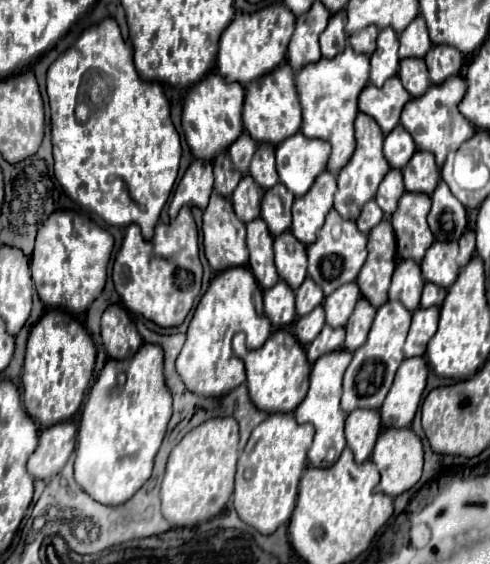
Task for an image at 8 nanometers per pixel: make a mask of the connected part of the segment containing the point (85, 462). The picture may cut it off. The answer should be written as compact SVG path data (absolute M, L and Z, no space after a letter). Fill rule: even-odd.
M143 343L143 345L139 347L139 351L137 351L133 357L129 357L129 359L109 359L109 361L105 363L99 379L97 379L95 385L91 387L89 397L87 397L87 401L85 401L85 405L83 405L83 411L81 411L79 433L77 433L77 449L75 449L75 481L79 483L79 487L81 487L87 495L91 495L95 501L105 503L105 505L121 505L121 503L125 503L127 499L131 499L131 497L137 493L137 489L139 489L139 487L149 479L149 475L151 475L153 459L155 459L155 455L157 455L157 451L159 451L159 447L161 447L161 441L163 441L163 437L165 437L169 419L171 419L171 393L169 393L169 389L167 389L167 385L165 385L165 379L163 379L163 349L161 349L159 345ZM119 373L125 375L125 385L123 385L121 391L117 389L117 375L119 375Z

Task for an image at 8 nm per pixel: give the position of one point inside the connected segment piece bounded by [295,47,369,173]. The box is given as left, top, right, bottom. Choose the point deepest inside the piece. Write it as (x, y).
(328, 90)

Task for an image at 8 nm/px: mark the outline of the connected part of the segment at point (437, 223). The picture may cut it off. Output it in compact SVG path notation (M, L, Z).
M439 181L435 193L431 195L431 211L427 223L439 241L459 241L467 229L467 209L443 181Z

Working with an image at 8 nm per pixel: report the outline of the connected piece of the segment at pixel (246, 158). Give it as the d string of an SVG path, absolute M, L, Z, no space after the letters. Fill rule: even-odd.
M241 133L239 139L229 147L231 161L235 163L235 169L239 169L243 175L249 173L249 163L251 163L255 149L257 149L257 141L251 139L251 135L247 133Z

